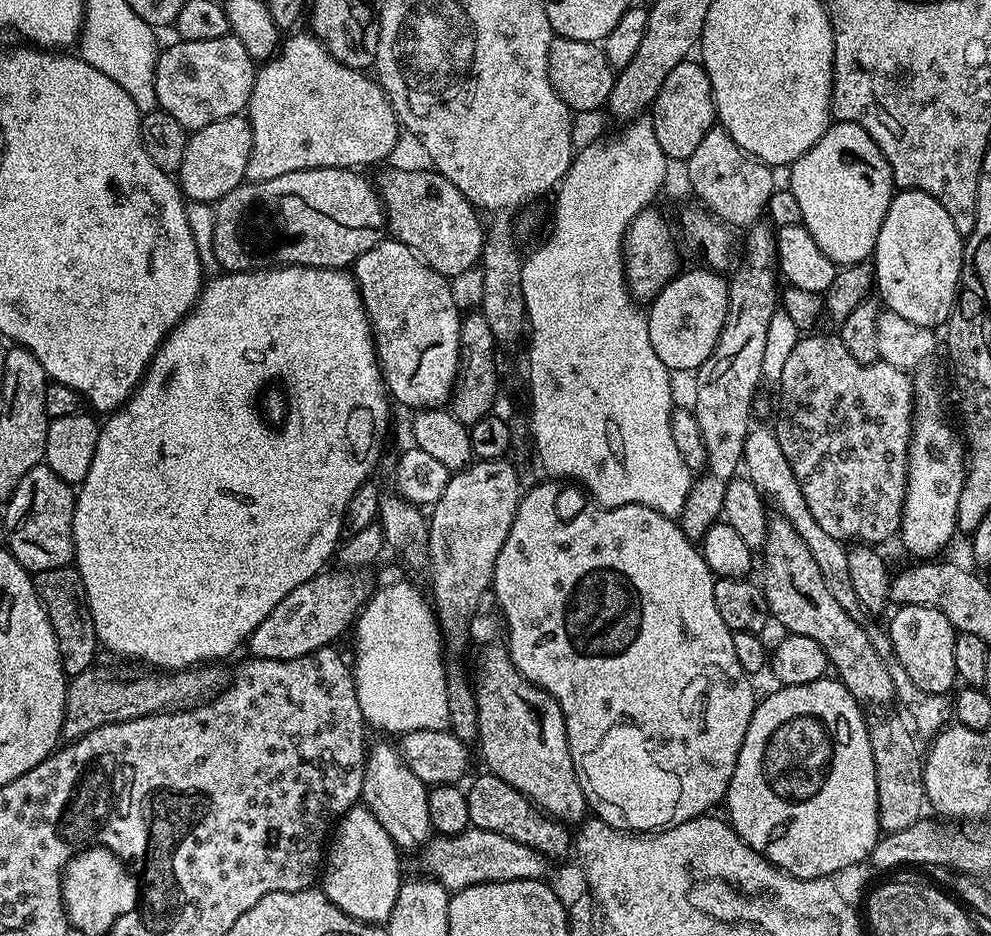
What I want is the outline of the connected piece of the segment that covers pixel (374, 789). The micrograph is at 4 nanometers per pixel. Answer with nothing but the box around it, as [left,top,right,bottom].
[361,740,433,849]

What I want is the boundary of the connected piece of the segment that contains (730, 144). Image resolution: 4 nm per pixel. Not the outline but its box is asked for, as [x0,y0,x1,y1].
[686,126,778,230]

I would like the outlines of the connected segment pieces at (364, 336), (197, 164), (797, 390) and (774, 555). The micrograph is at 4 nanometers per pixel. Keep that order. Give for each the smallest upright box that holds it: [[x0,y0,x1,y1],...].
[[72,264,390,670],[178,115,252,205],[774,335,914,546],[762,514,896,705]]

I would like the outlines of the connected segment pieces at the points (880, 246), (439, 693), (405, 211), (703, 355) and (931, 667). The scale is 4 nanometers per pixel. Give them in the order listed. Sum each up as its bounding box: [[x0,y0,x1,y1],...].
[[874,188,965,330],[354,580,450,734],[378,168,486,278],[646,267,729,374],[886,604,958,696]]

